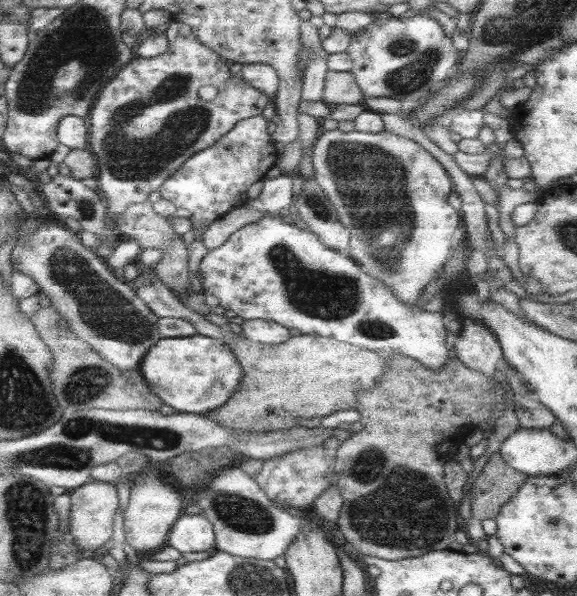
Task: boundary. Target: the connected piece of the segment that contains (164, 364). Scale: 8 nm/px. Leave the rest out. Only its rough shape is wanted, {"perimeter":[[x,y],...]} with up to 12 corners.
{"perimeter":[[162,338],[137,371],[175,413],[201,415],[237,390],[229,347]]}

